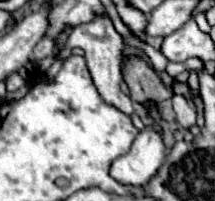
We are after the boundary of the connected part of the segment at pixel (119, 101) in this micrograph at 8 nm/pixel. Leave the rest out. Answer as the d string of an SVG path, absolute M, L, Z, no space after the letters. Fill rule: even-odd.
M102 16L102 20L94 20L94 22L90 22L90 24L80 24L78 28L74 28L66 40L64 49L58 53L56 58L65 59L69 57L71 50L74 50L76 46L84 50L84 56L86 56L86 62L88 62L88 70L90 70L92 82L94 82L94 86L96 86L100 98L102 98L106 104L118 108L120 112L132 116L132 114L134 114L132 100L130 100L130 96L126 96L126 94L120 90L120 82L122 82L120 66L122 66L124 40L122 40L120 34L114 30L110 18L108 18L108 16Z

